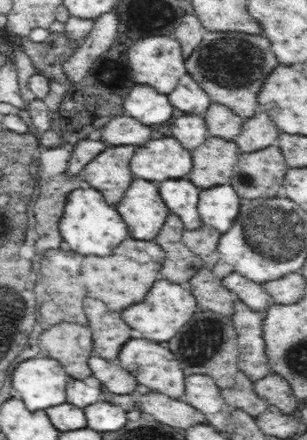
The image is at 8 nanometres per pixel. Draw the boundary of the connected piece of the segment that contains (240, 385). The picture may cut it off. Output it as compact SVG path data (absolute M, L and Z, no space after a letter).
M241 370L234 377L235 385L231 390L223 390L225 402L233 409L240 409L256 418L270 406L266 400L254 394L253 382Z

